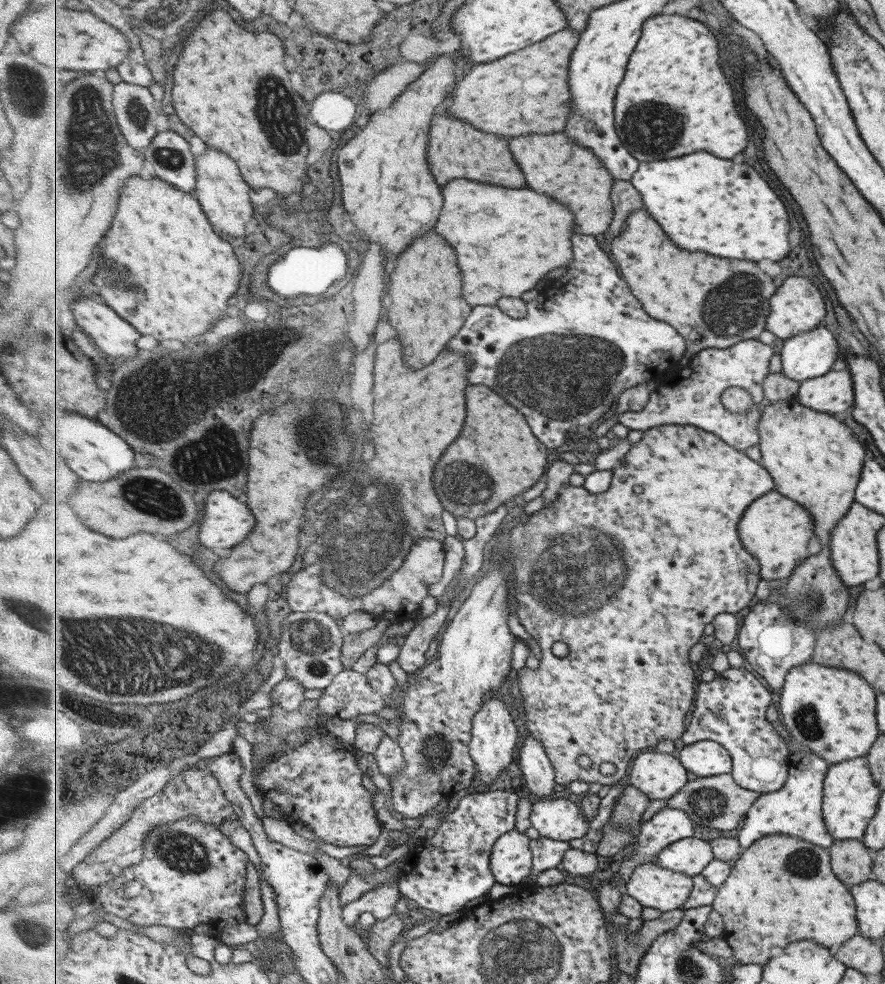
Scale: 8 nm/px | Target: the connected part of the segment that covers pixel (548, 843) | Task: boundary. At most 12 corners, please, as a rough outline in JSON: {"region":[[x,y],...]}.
{"region":[[542,836],[532,840],[533,874],[558,868],[571,849],[568,842]]}

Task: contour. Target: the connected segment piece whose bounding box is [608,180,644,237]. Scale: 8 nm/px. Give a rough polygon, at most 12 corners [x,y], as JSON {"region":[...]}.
{"region":[[617,180],[612,199],[616,214],[608,231],[617,237],[626,220],[644,208],[632,180]]}

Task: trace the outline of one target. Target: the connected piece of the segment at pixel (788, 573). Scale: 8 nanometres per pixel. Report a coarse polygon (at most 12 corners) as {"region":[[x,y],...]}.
{"region":[[777,490],[739,530],[762,579],[810,558],[814,513]]}

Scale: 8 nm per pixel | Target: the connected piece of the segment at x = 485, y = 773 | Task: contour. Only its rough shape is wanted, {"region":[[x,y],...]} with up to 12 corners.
{"region":[[495,694],[475,718],[472,753],[486,786],[514,762],[520,730]]}

